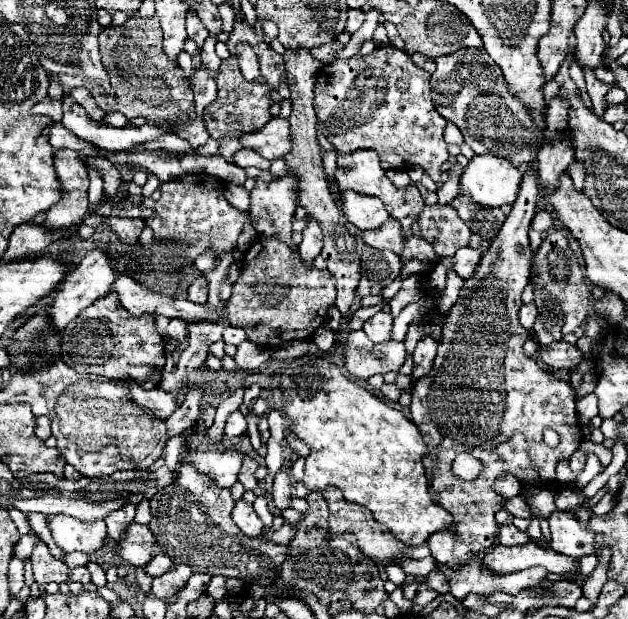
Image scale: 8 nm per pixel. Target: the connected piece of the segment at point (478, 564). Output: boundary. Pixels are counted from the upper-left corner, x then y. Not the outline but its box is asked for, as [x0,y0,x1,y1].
[437,558,547,602]

